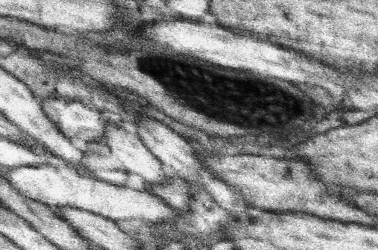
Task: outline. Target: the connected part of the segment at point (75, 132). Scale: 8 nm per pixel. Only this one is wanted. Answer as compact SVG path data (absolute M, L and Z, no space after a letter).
M52 96L42 100L41 105L44 115L58 126L72 145L87 154L87 144L96 138L104 137L108 122L115 119L107 112L92 110L84 103L70 99Z

